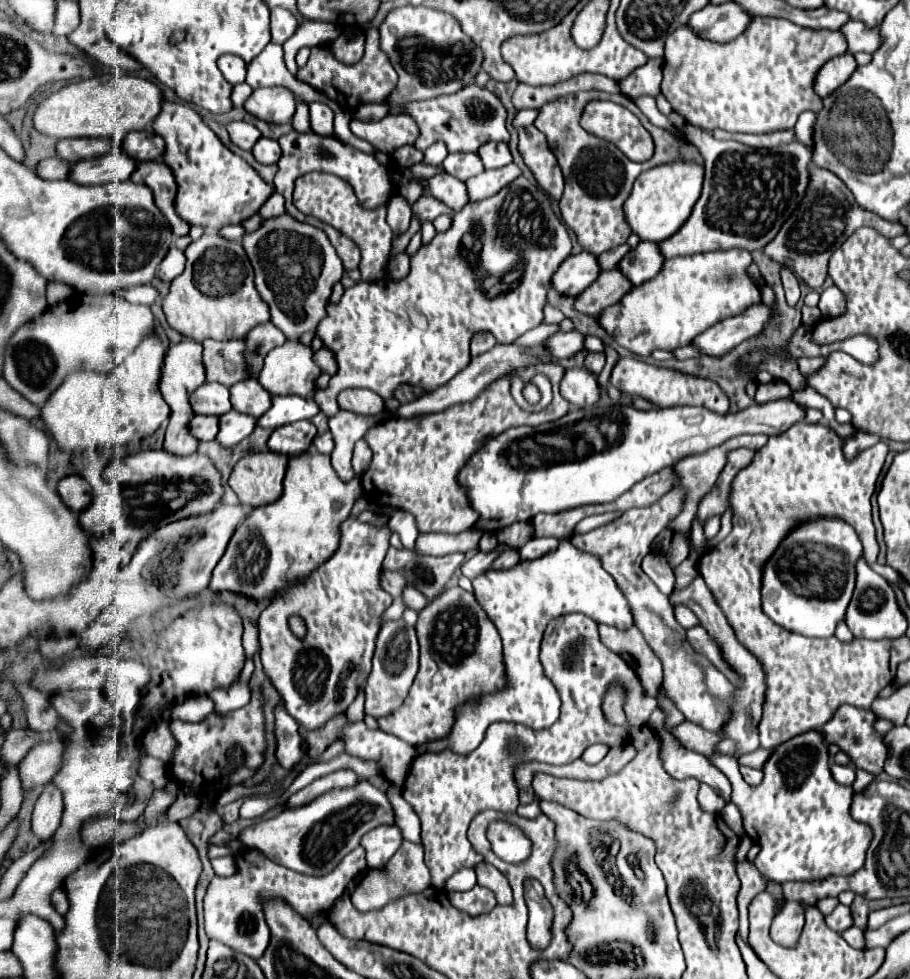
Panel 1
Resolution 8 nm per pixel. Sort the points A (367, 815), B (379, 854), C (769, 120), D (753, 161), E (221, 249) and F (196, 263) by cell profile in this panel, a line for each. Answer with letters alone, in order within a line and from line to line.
A
B
C
D
E F

